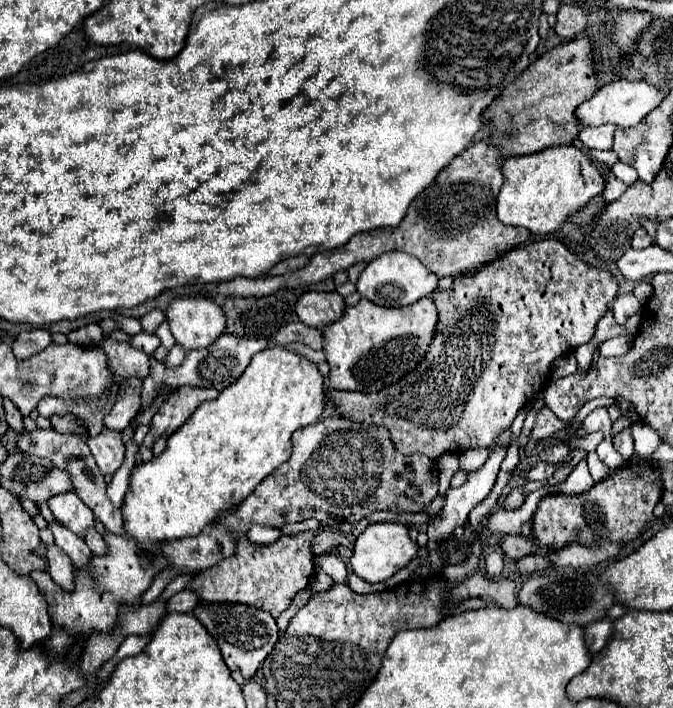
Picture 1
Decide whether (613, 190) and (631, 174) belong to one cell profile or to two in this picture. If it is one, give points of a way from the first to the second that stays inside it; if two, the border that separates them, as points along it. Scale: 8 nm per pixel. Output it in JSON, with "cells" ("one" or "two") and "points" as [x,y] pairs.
{"cells":"two","points":[[610,168],[610,170],[615,174],[615,177],[617,177],[618,180],[621,180],[623,183],[625,183],[625,185],[628,186]]}

